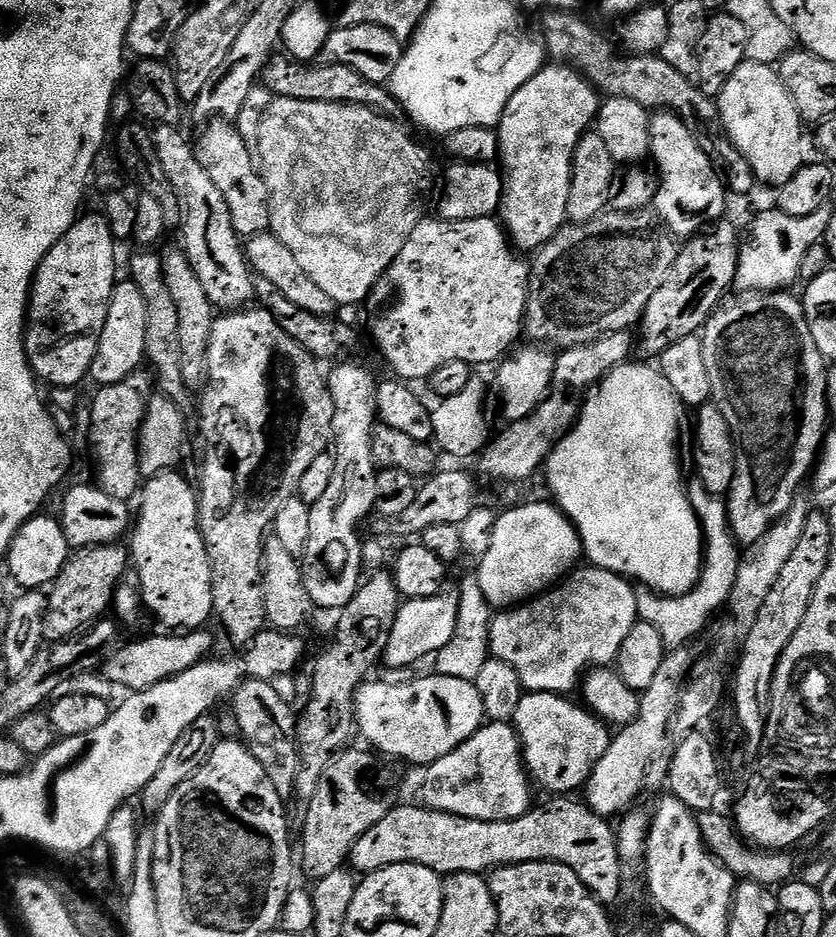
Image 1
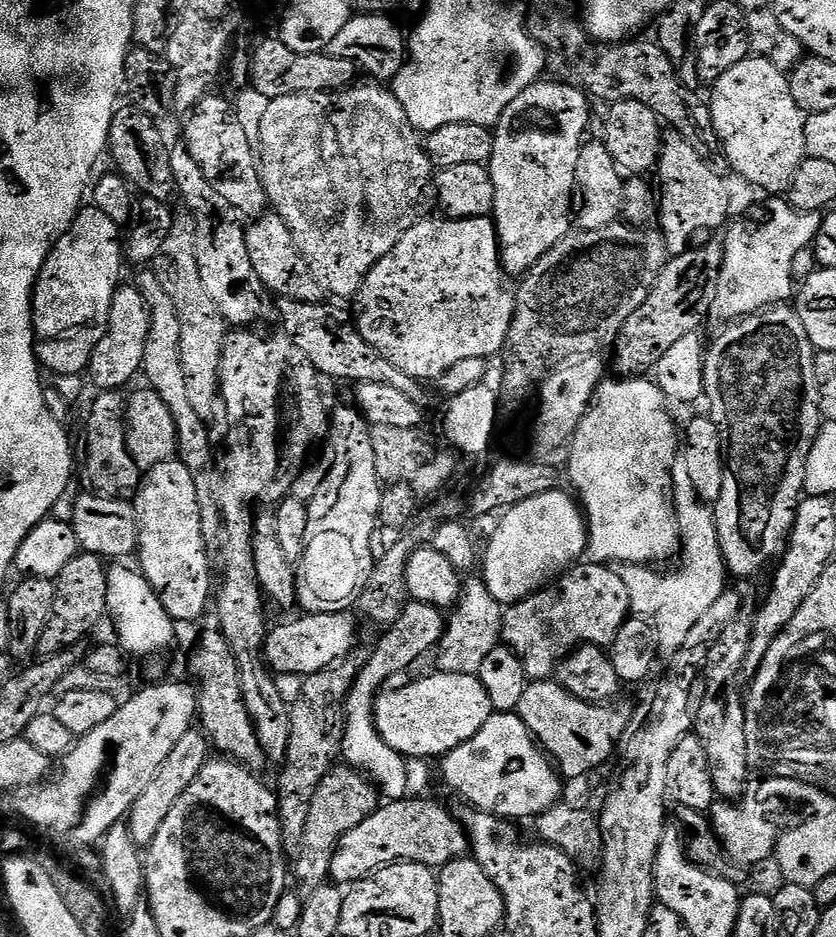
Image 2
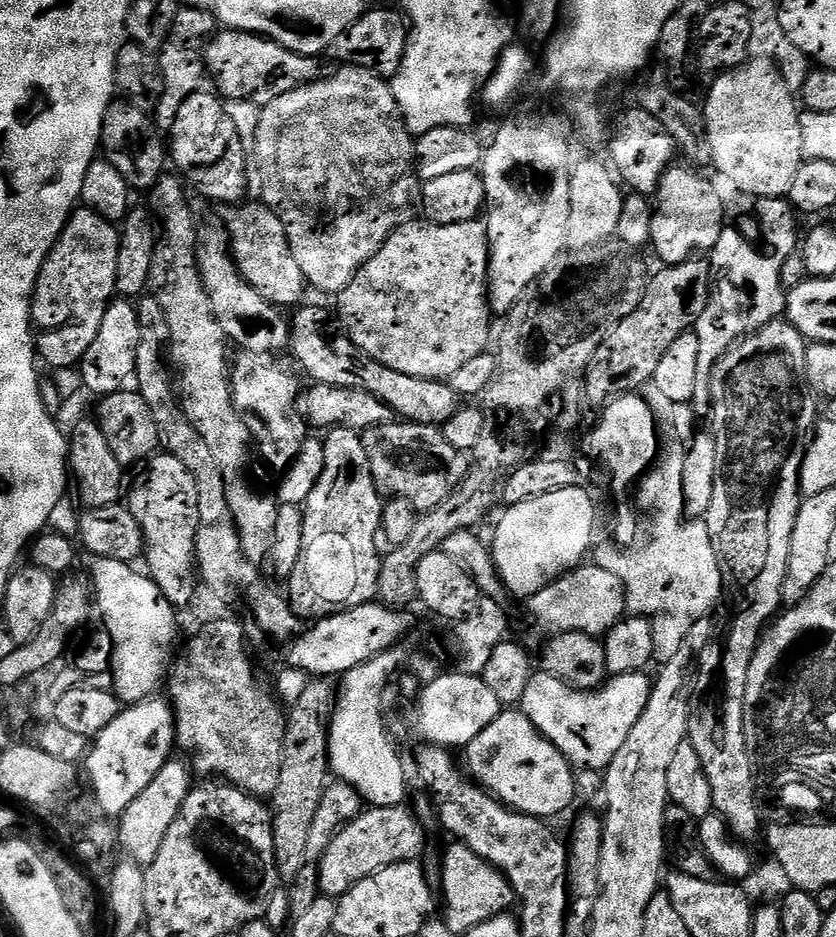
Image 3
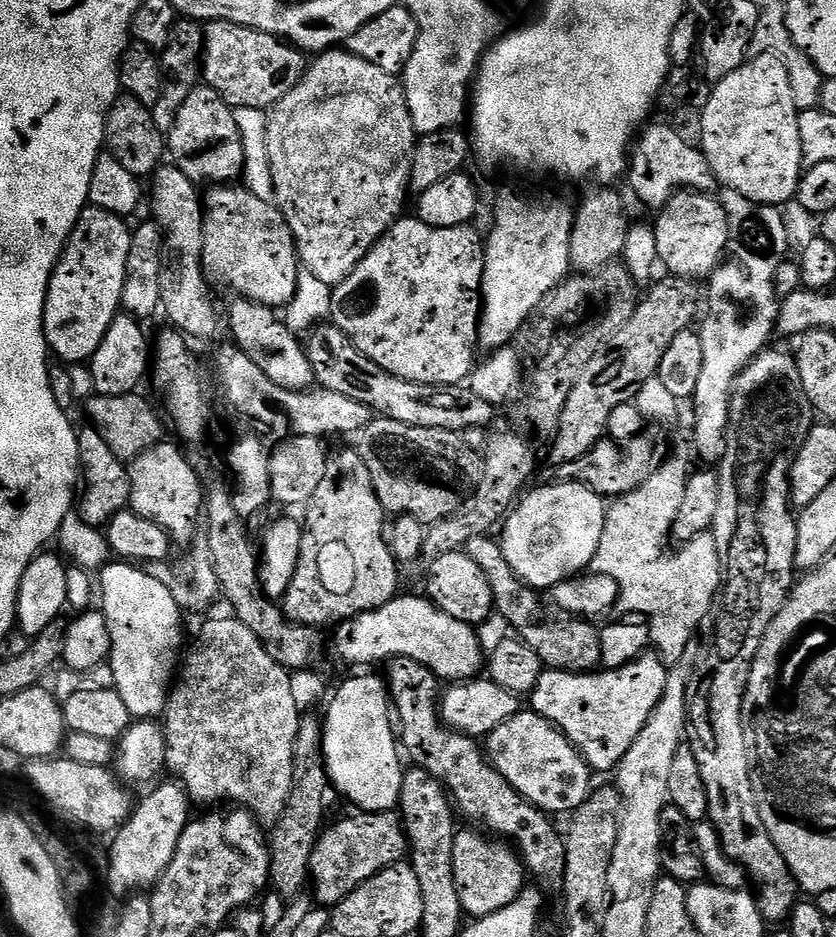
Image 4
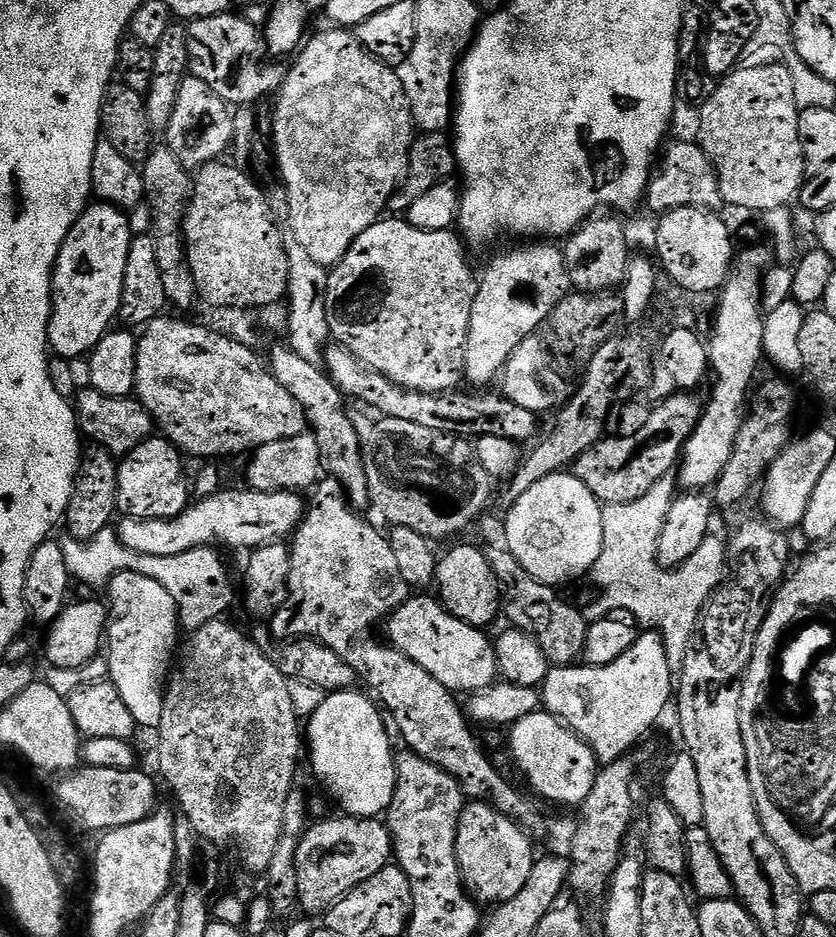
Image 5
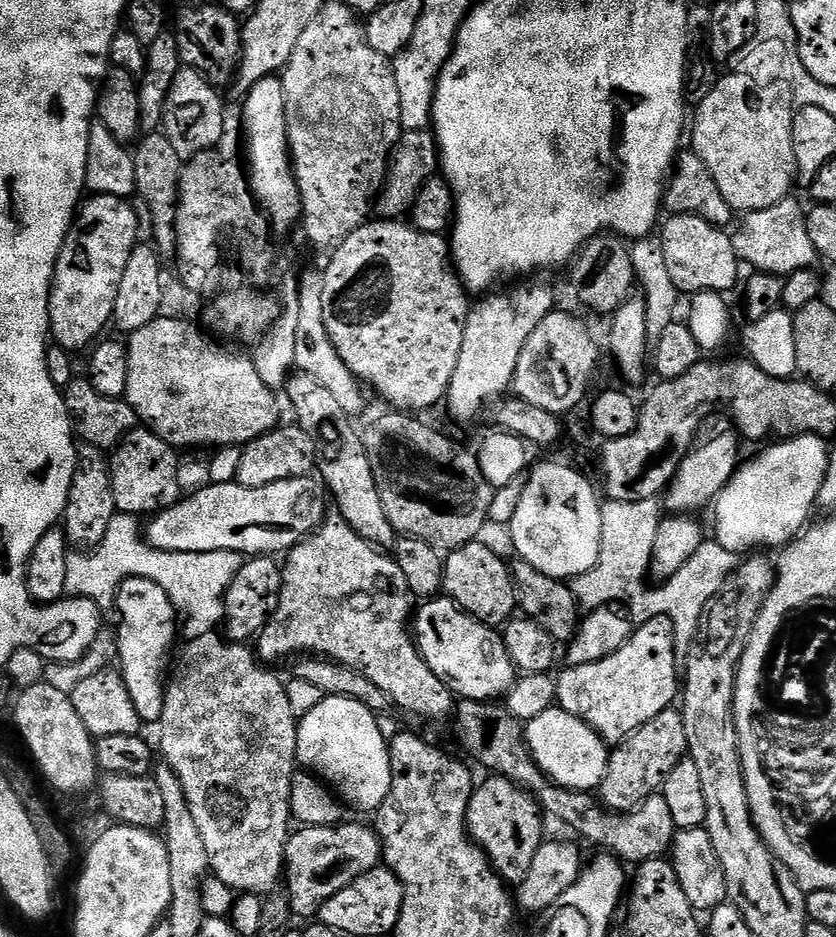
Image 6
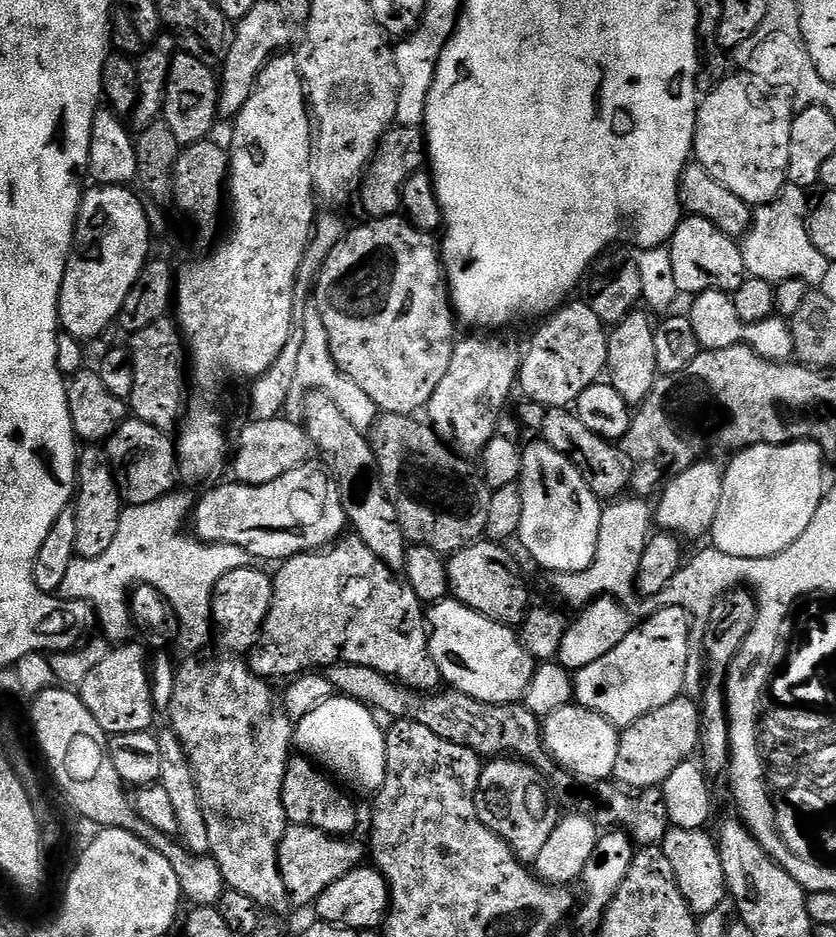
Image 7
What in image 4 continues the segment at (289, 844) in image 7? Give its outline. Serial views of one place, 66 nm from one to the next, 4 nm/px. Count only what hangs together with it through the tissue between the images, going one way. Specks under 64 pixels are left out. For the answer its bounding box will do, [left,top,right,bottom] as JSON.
[310,811,410,910]

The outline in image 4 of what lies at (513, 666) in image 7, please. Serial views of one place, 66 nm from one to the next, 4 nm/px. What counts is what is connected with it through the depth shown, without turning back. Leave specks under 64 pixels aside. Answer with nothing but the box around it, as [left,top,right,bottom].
[335,594,486,682]

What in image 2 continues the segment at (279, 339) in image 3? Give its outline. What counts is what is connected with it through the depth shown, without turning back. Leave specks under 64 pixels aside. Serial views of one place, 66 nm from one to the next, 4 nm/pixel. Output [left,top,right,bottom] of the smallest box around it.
[170,146,278,326]

